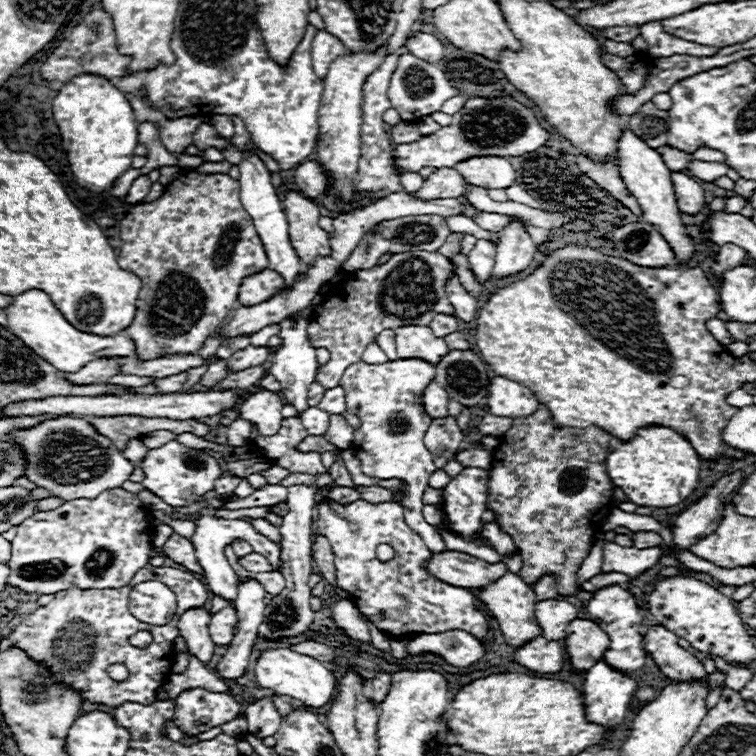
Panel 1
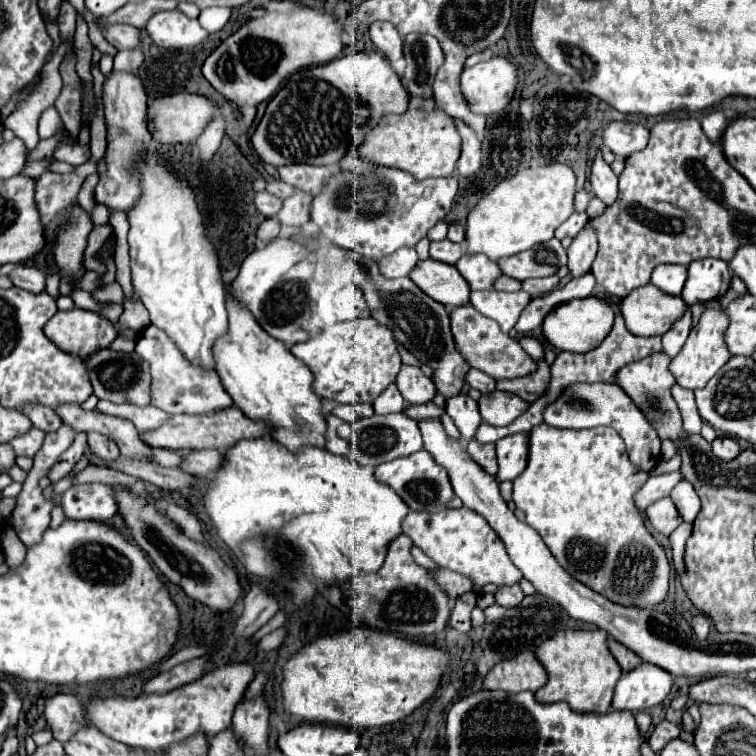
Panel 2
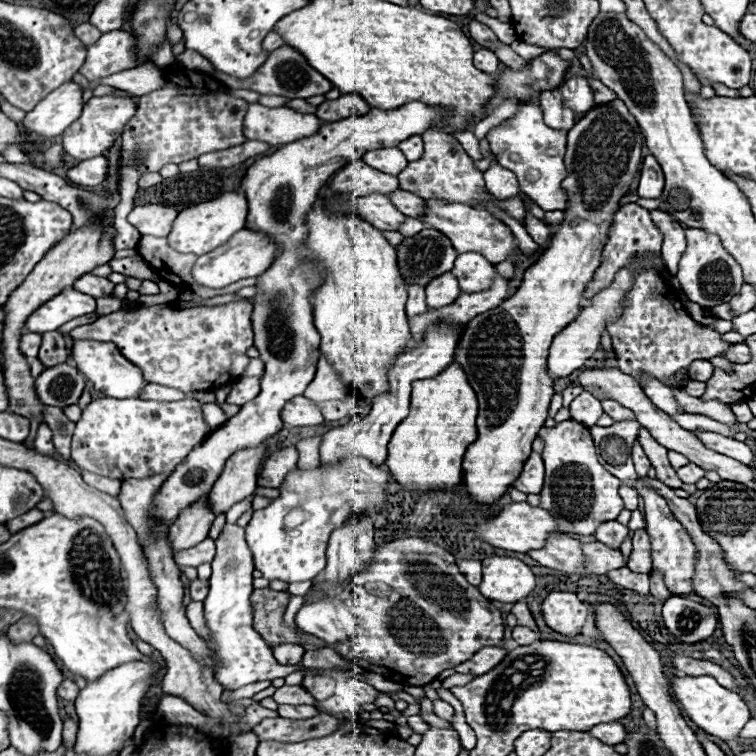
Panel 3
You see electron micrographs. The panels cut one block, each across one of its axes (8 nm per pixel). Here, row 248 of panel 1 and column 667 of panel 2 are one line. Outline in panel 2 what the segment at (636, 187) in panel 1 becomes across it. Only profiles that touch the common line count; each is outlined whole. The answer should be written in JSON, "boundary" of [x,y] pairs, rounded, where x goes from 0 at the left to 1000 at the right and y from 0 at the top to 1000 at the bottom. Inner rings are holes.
{"boundary":[[[847,878],[841,886],[823,892],[815,905],[810,937],[847,942],[873,931],[889,910],[889,894],[865,878]]]}

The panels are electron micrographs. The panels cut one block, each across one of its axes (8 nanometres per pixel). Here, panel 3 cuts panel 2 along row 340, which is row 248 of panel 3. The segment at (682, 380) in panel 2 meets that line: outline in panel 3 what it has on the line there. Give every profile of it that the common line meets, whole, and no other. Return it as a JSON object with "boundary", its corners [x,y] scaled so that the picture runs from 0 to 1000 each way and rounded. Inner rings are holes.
{"boundary":[[[907,302],[905,307],[907,307],[910,325],[905,331],[905,339],[899,341],[897,362],[894,362],[905,389],[910,392],[910,397],[934,407],[966,399],[979,386],[979,378],[984,373],[976,347],[958,331],[947,310],[937,310],[926,302]]]}

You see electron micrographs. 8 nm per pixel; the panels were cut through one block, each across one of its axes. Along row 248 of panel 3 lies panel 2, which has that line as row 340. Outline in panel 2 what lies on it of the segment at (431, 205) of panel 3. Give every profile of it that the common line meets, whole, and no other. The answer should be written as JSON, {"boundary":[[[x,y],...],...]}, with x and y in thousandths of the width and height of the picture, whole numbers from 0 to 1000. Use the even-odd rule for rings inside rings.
{"boundary":[[[622,402],[601,407],[595,413],[595,423],[598,423],[598,442],[601,442],[601,450],[603,450],[603,458],[614,468],[614,474],[619,476],[622,484],[643,492],[653,503],[688,500],[688,497],[698,497],[698,495],[709,492],[709,479],[690,463],[685,450],[667,442],[656,431],[656,426],[638,421],[630,410],[624,410]]]}

